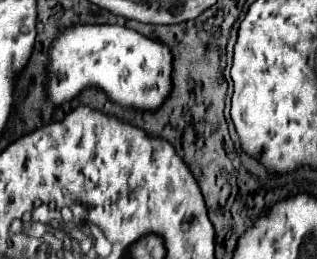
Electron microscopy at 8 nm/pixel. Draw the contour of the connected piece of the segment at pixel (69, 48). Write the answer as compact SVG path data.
M76 25L66 29L50 49L48 95L54 105L74 99L86 87L100 87L120 103L138 109L156 109L170 93L172 53L164 43L152 41L132 29L116 25Z

